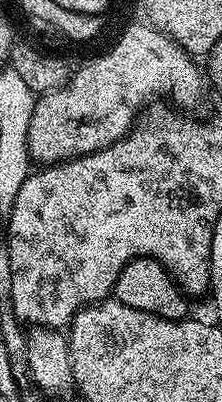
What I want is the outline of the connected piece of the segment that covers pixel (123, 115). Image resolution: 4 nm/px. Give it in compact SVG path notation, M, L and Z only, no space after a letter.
M140 21L129 24L124 29L123 36L104 55L81 64L77 69L75 67L70 79L62 87L36 98L33 117L29 121L28 156L32 160L36 159L39 165L52 165L64 164L80 155L91 155L95 151L105 150L135 126L141 109L155 101L150 99L155 99L158 95L171 94L170 102L179 109L197 106L203 99L205 71L200 64L199 68L195 63L198 62L188 55L186 49L178 47L169 36L152 27L150 23Z

